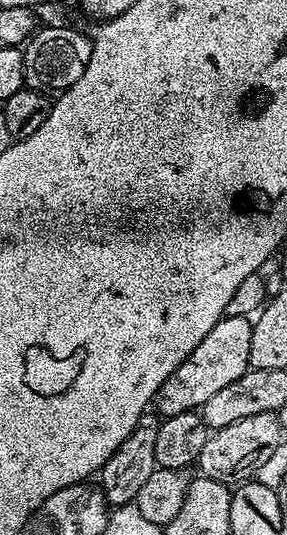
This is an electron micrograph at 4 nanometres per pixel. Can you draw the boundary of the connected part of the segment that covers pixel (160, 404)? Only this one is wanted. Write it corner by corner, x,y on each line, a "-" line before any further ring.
226,317
220,318
214,327
210,327
210,335
190,351
190,355
158,387
154,409
157,409
161,418
173,417
199,410
206,403
206,399
211,399
217,391
222,391
222,387
234,383
242,374
248,372
250,368
250,335
252,334
252,321
247,317

